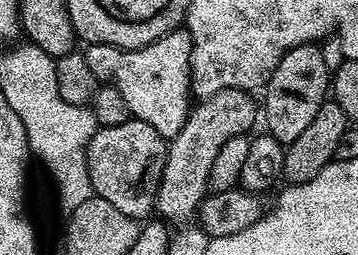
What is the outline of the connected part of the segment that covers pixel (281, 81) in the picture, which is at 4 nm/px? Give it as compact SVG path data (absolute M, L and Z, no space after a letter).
M310 44L291 48L279 60L275 72L263 87L265 106L263 102L263 122L267 125L268 133L278 138L283 144L295 140L300 136L307 124L315 120L321 106L326 105L327 95L331 90L331 72L323 62L323 52L320 45Z

